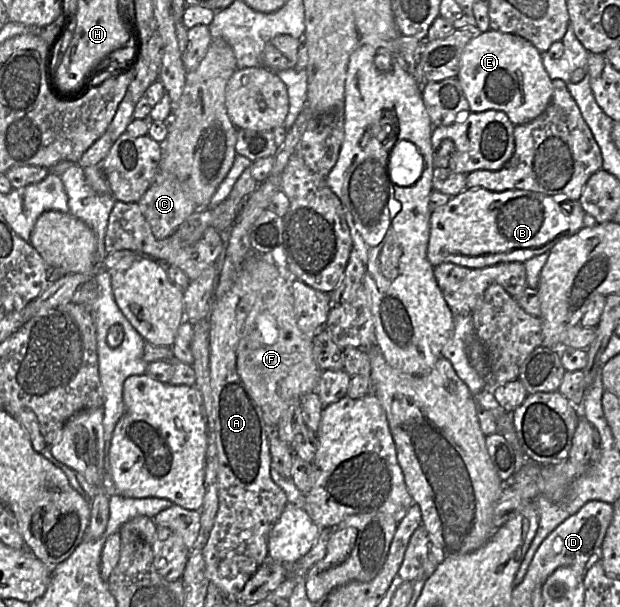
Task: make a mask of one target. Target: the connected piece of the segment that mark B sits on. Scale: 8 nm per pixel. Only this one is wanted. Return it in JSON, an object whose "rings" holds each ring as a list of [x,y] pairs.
{"rings":[[[466,188],[430,214],[427,259],[433,267],[453,263],[484,268],[502,262],[524,263],[549,252],[555,242],[583,228],[585,215],[579,201],[556,201],[528,190],[492,192]]]}

